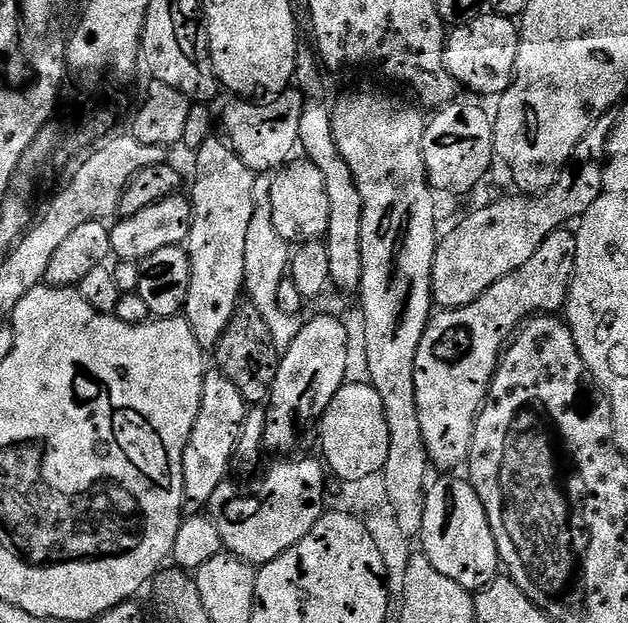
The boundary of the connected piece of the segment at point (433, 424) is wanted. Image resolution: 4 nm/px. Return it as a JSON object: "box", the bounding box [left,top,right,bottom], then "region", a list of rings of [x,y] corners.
{"box":[415,230,577,470],"region":[[[558,230],[552,232],[543,242],[543,246],[539,246],[539,250],[535,250],[535,254],[531,254],[531,258],[527,258],[527,262],[523,262],[523,266],[519,266],[519,270],[507,274],[507,278],[499,278],[499,282],[495,282],[495,286],[491,286],[475,302],[471,302],[462,308],[446,308],[430,316],[429,324],[423,330],[423,338],[419,342],[419,354],[415,354],[415,402],[419,406],[419,426],[423,426],[423,442],[429,455],[429,463],[434,469],[453,470],[456,469],[453,468],[456,464],[464,465],[468,461],[469,447],[475,434],[477,416],[481,412],[481,407],[485,405],[485,399],[489,397],[489,387],[493,381],[493,375],[497,372],[497,361],[501,359],[507,345],[526,320],[542,314],[557,314],[564,309],[565,302],[569,298],[569,284],[573,280],[573,263],[576,253],[577,237],[572,231]]]}

